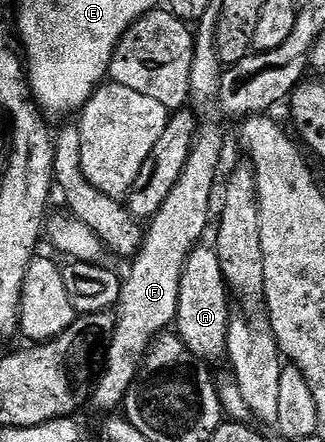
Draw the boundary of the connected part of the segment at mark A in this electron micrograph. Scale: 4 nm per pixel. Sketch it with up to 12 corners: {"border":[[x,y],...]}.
{"border":[[214,248],[185,263],[173,329],[226,358],[233,297]]}

